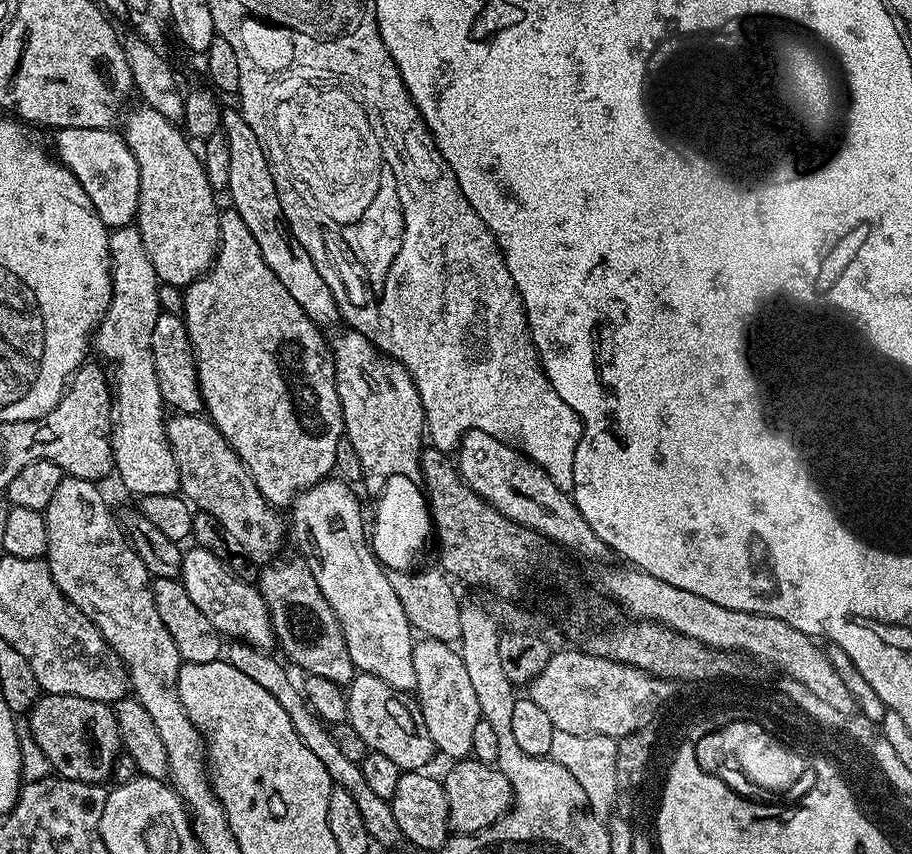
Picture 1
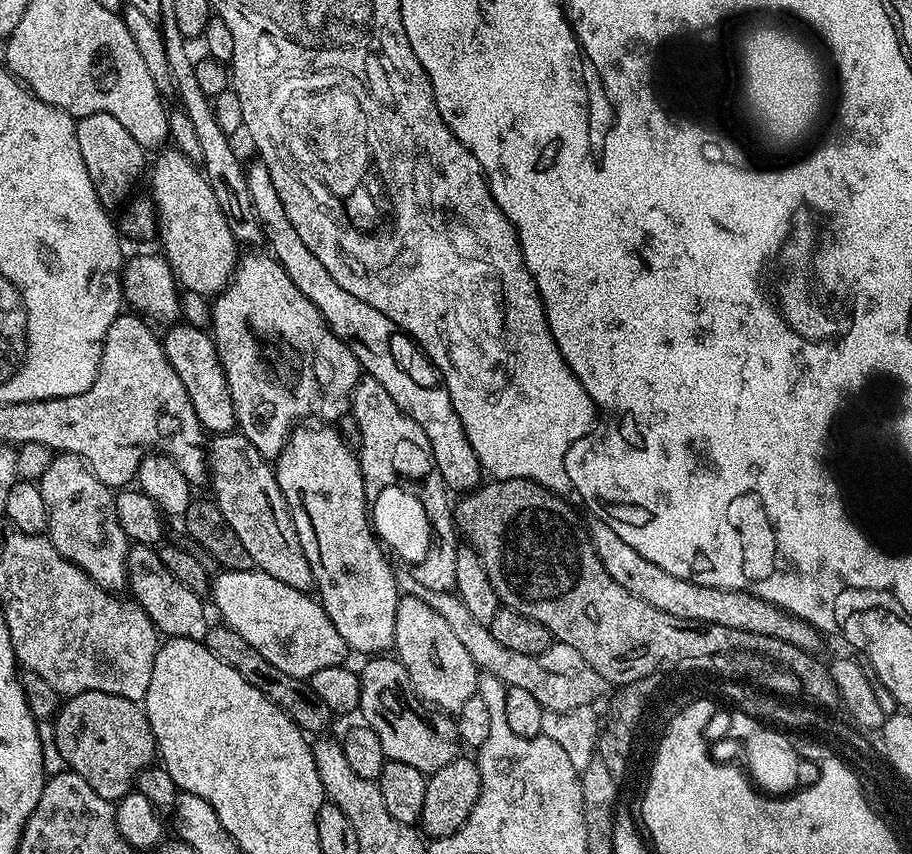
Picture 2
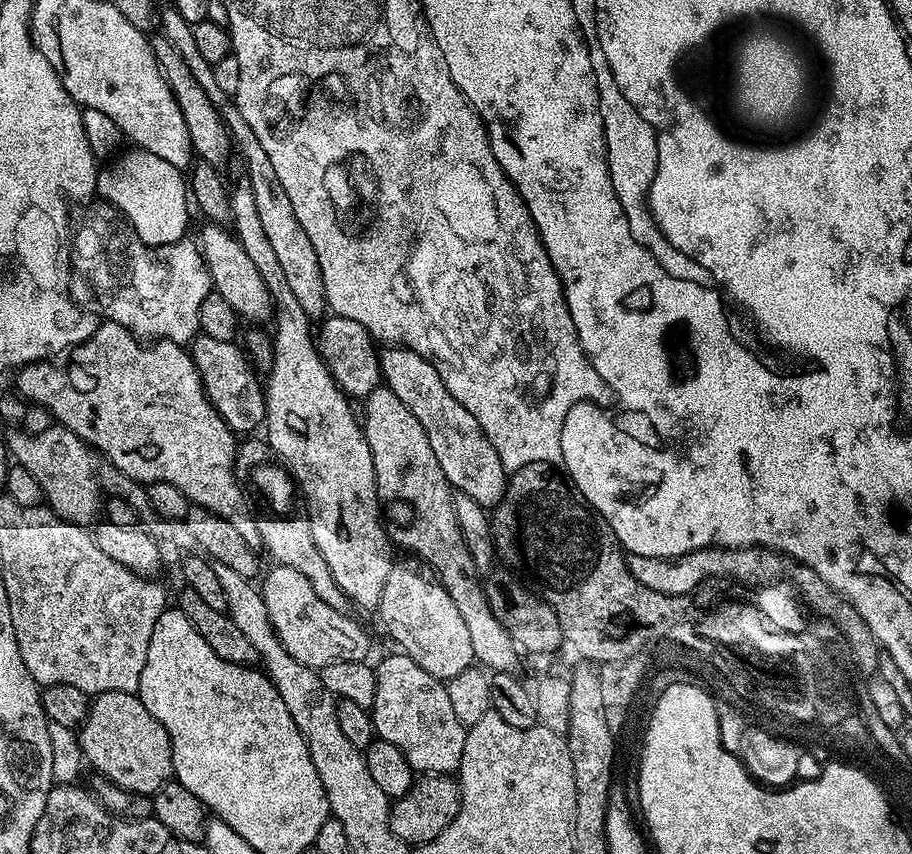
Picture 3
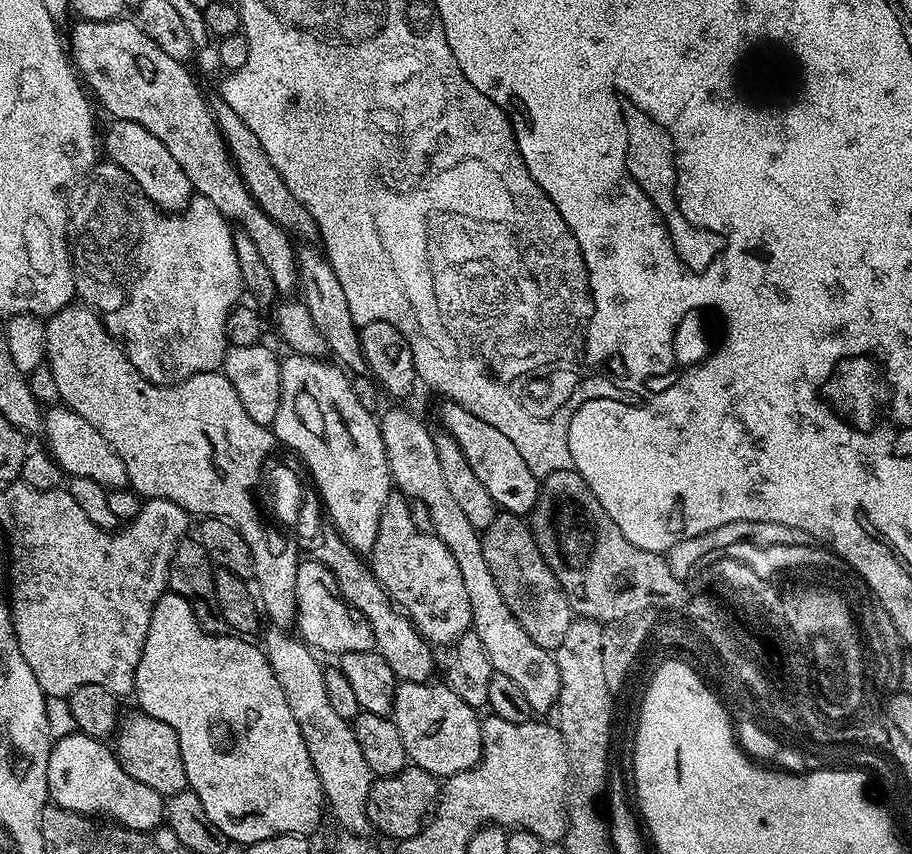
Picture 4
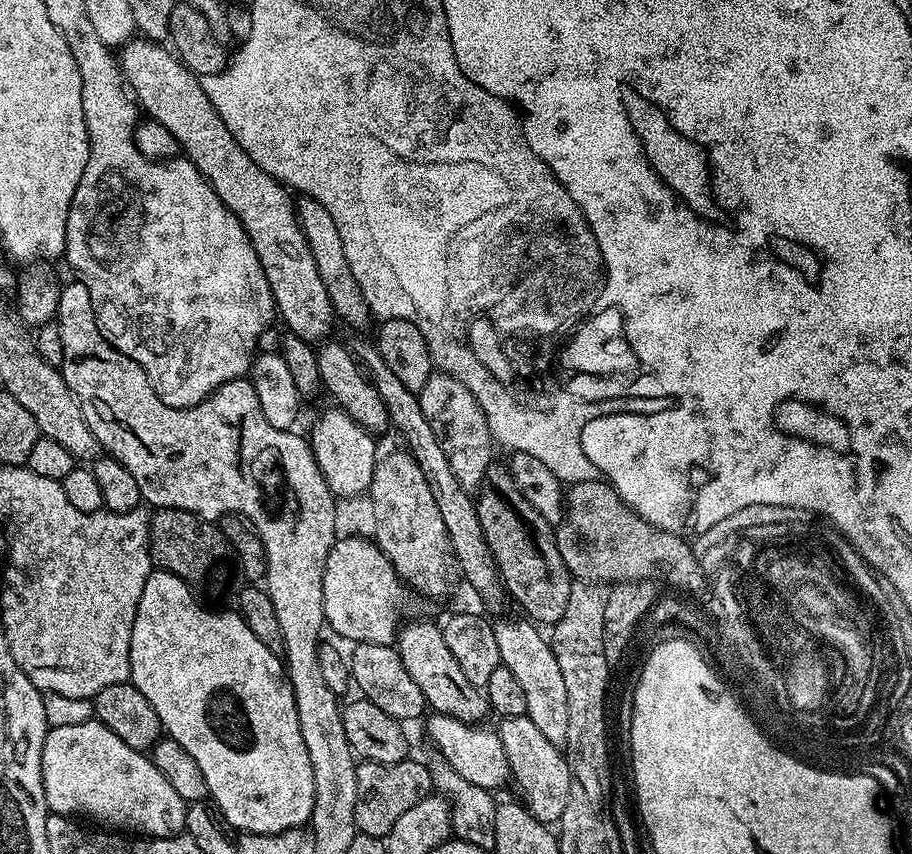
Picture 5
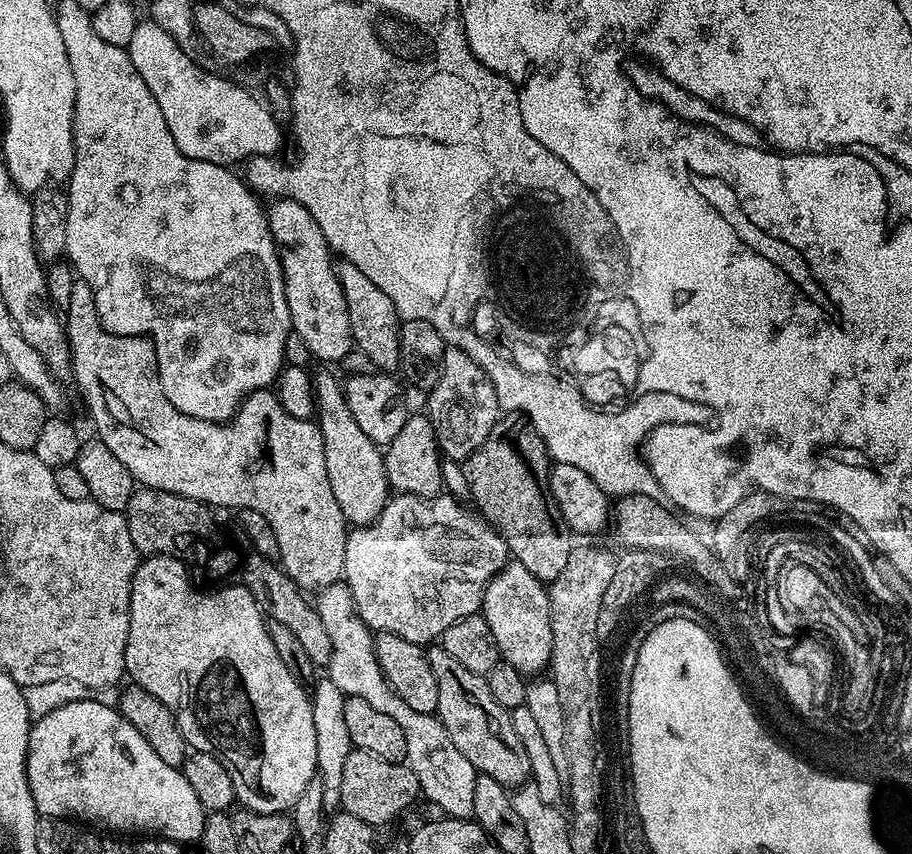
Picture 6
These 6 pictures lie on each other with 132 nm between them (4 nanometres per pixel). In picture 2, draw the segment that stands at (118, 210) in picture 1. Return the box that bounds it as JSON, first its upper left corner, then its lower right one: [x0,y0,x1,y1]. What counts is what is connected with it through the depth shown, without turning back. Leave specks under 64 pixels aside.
[76,112,146,208]

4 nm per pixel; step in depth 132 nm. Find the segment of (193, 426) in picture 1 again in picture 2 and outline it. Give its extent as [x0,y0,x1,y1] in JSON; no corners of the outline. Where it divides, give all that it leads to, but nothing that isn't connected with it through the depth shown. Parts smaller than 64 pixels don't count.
[207,432,314,593]

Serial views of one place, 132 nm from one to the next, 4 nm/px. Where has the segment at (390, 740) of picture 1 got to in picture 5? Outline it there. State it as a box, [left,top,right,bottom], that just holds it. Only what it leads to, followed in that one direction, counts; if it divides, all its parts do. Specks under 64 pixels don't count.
[427,712,512,789]

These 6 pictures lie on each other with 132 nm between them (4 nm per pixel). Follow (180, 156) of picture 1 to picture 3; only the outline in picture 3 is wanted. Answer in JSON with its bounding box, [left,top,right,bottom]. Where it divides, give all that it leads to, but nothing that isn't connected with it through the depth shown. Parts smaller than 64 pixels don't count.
[198,222,274,320]

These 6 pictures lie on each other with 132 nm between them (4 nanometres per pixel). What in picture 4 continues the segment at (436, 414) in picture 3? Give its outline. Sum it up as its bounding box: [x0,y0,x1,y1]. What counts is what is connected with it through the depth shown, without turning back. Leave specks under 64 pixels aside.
[439,399,540,517]

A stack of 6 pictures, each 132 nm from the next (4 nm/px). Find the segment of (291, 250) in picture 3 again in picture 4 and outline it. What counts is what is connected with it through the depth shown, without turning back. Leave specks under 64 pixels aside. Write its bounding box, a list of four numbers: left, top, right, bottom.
[296,246,366,373]

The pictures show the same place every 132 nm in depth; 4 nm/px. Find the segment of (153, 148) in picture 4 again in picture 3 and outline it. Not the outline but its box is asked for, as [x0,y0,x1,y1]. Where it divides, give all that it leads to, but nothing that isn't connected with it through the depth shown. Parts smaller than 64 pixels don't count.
[96,148,190,248]

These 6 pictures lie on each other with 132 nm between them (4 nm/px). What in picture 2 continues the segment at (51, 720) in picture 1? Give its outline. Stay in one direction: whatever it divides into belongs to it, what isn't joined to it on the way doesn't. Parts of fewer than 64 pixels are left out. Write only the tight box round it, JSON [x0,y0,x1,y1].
[53,692,158,802]

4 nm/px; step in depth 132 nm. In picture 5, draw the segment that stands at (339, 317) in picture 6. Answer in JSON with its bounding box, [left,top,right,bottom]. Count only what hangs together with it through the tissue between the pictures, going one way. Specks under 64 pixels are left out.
[118,38,334,342]

